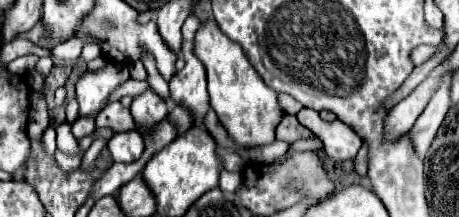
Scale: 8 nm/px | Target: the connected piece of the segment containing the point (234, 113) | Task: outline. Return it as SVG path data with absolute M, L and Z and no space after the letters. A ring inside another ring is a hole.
M204 22L198 30L194 50L198 52L202 64L206 64L210 104L236 146L260 148L272 144L276 140L274 130L282 120L282 112L278 112L276 92L262 82L258 72L248 62L246 54L242 52L240 44L224 36L216 22Z

